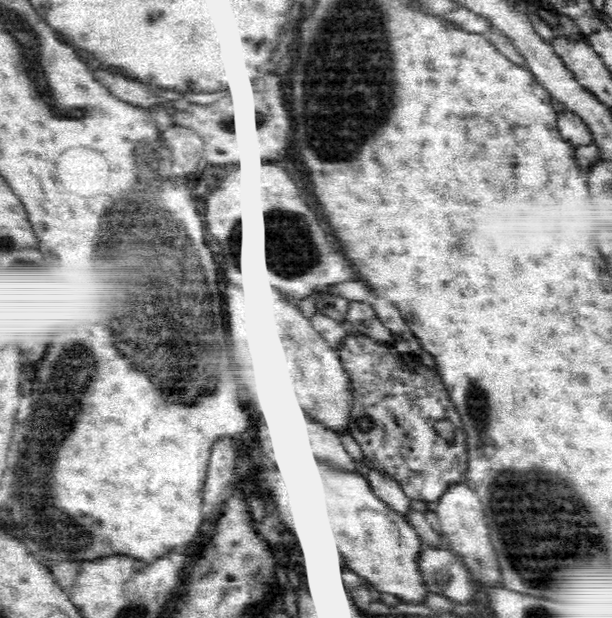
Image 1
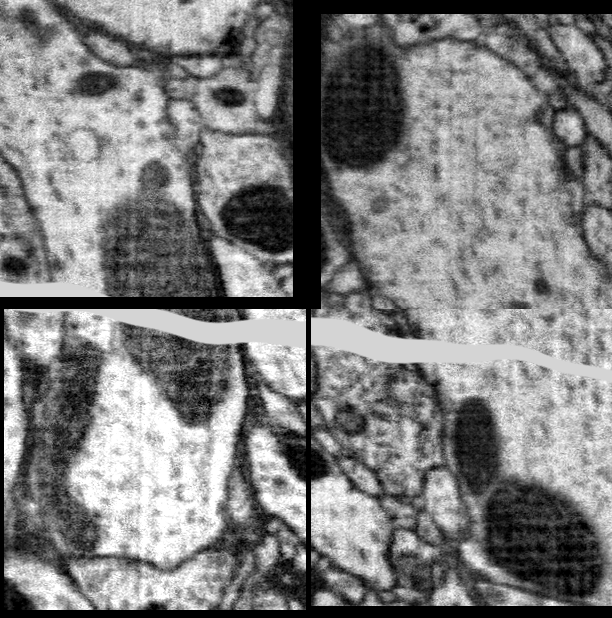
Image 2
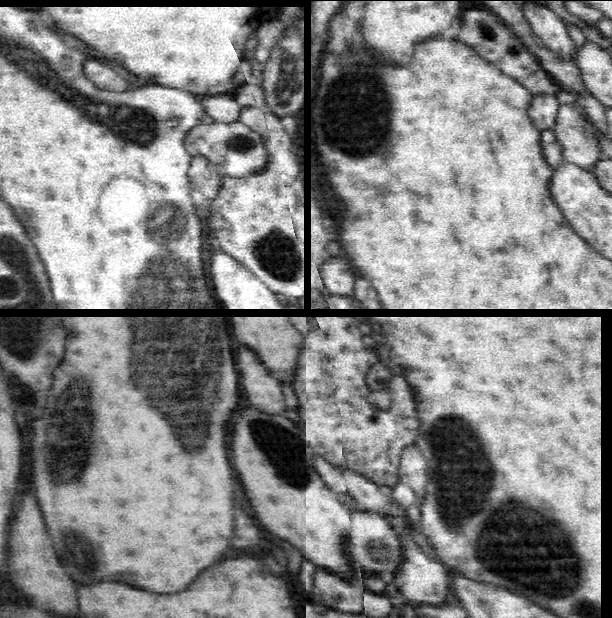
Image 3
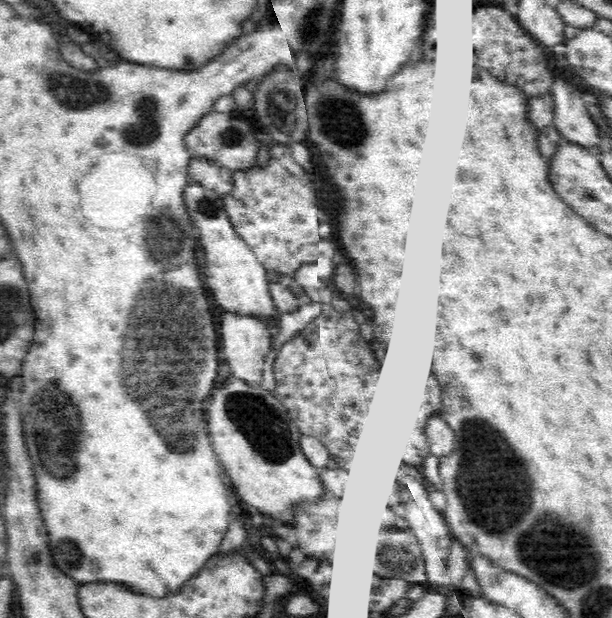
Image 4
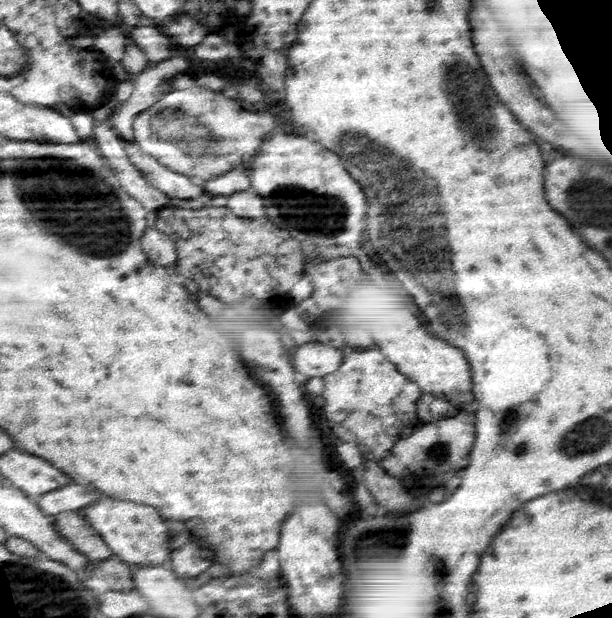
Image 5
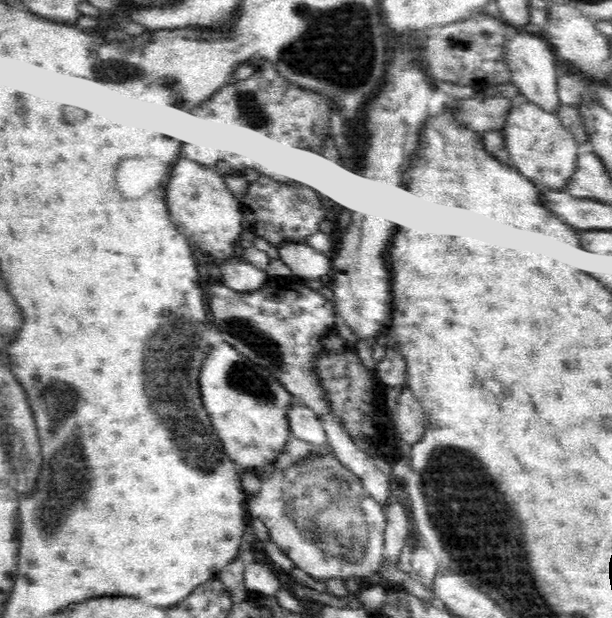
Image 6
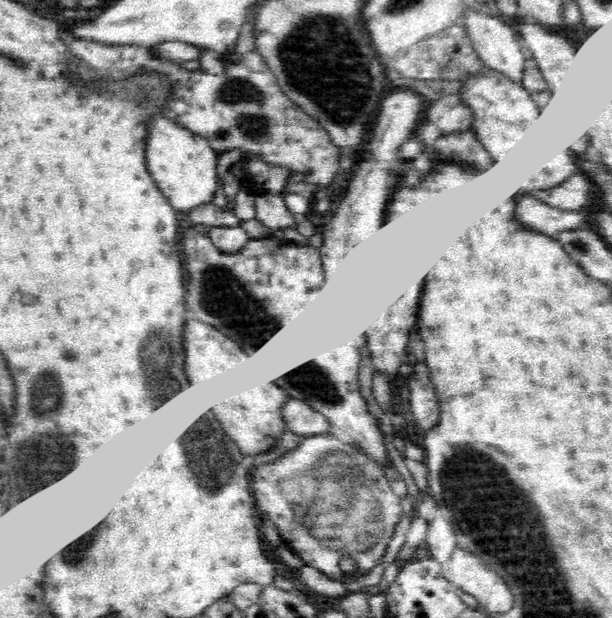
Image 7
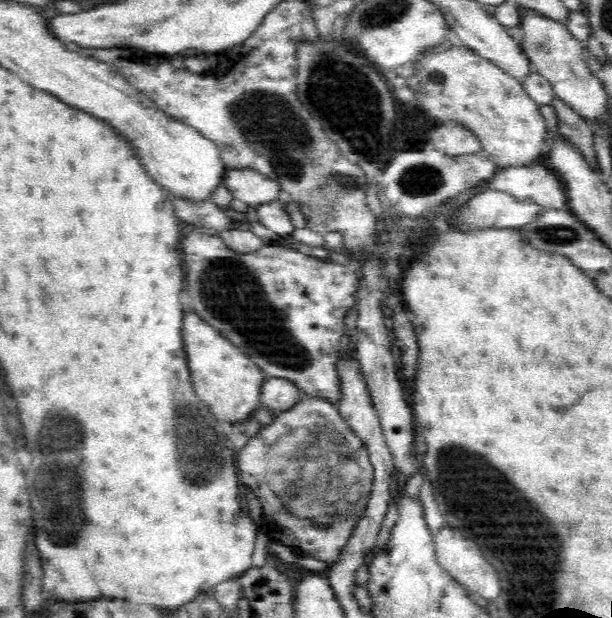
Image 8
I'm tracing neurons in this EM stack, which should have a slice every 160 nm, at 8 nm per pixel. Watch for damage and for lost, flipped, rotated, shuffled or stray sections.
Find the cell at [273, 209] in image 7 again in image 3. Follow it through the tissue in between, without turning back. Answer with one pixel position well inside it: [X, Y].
[341, 281]

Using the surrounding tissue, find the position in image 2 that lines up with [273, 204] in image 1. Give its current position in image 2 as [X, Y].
[252, 182]

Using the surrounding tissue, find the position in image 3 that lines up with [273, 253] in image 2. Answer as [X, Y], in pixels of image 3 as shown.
[285, 294]

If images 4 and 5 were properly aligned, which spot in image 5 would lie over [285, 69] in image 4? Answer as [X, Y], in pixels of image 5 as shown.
[411, 536]

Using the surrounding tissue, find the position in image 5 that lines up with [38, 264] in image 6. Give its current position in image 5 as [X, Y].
[572, 257]

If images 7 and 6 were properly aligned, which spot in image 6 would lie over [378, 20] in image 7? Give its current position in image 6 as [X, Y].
[383, 10]

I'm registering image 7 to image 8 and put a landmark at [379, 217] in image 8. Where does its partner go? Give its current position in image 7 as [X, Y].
[360, 195]

